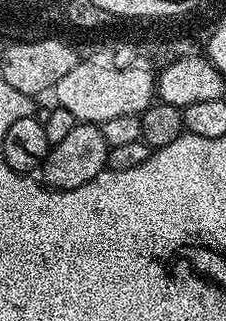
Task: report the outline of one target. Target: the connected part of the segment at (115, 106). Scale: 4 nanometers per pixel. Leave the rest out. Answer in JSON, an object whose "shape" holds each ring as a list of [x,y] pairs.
{"shape":[[[80,60],[66,72],[66,76],[62,76],[62,80],[58,80],[54,102],[73,114],[77,123],[99,124],[114,116],[141,115],[157,97],[156,79],[157,75],[144,66],[99,66],[96,62]]]}

